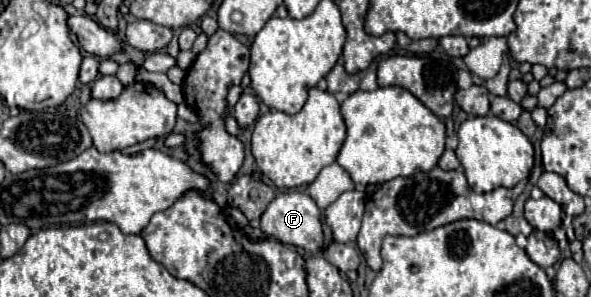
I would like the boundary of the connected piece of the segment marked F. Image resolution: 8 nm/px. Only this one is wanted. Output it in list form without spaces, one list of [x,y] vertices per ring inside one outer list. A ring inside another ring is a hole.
[[[299,190],[279,192],[277,198],[267,206],[261,216],[261,230],[267,236],[281,240],[287,246],[303,248],[305,252],[319,254],[323,250],[323,230],[321,230],[321,210],[317,208],[315,200]]]

